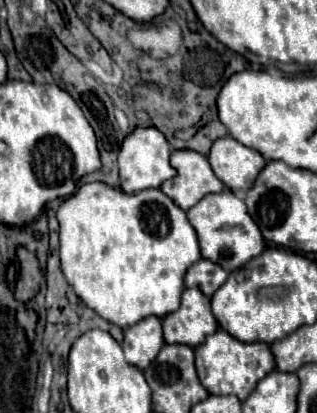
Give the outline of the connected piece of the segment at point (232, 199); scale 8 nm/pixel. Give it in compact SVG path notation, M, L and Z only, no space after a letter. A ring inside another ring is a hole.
M223 190L221 194L205 194L205 198L187 210L187 220L197 232L201 258L217 262L217 266L221 266L225 272L241 268L245 262L265 250L261 230L257 230L257 224L253 218L249 218L245 202L231 190Z

